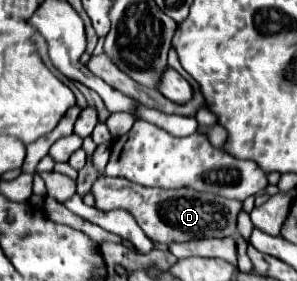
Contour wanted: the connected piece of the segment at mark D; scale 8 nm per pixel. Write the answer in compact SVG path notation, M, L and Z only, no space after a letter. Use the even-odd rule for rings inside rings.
M101 176L95 180L91 188L95 196L95 208L101 212L123 208L127 210L141 230L153 240L161 244L185 242L193 238L225 238L237 236L237 214L241 210L241 202L225 200L223 196L209 196L207 192L193 190L159 190L159 188L143 188L125 178L109 178Z

